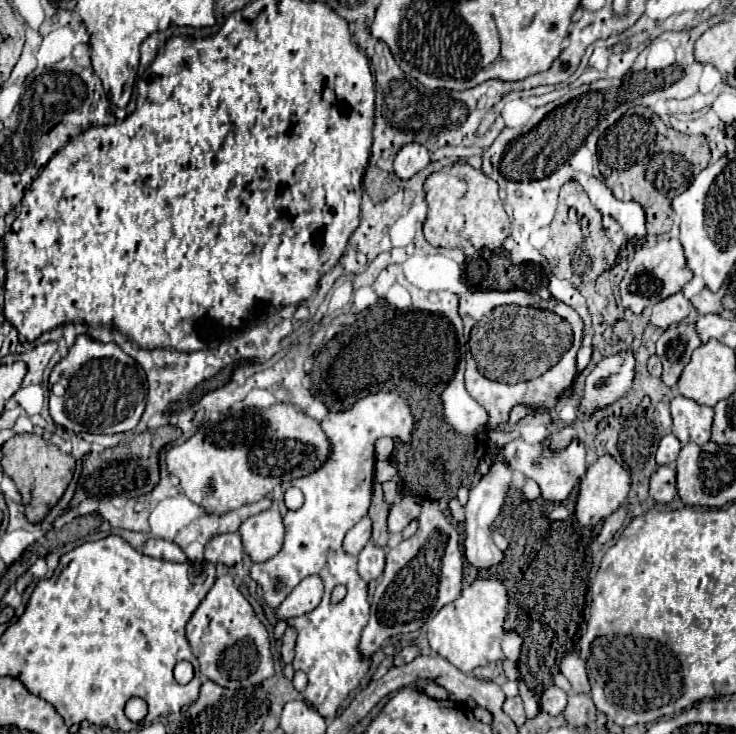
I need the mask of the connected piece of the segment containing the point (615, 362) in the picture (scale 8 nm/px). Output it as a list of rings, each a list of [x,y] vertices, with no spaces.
[[[622,352],[598,362],[586,378],[582,410],[592,412],[596,408],[606,408],[622,398],[632,386],[634,364],[636,362],[630,352]]]

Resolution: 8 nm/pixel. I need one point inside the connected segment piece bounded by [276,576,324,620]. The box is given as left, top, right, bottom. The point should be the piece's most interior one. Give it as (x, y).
(306, 596)

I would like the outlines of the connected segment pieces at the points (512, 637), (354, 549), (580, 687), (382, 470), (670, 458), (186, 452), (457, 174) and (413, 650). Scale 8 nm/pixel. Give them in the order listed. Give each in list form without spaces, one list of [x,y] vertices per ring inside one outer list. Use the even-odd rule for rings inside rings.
[[[506,632],[502,640],[504,654],[520,654],[520,648],[522,648],[522,638],[516,632]]]
[[[364,516],[344,538],[344,550],[348,554],[358,556],[358,552],[364,548],[364,544],[370,540],[372,536],[372,520],[370,516]]]
[[[574,654],[564,656],[562,662],[560,662],[560,672],[568,678],[574,692],[590,692],[586,666],[578,656],[574,656]]]
[[[378,462],[376,464],[376,482],[386,482],[386,480],[394,480],[394,482],[398,482],[398,486],[406,488],[392,462]]]
[[[666,434],[660,444],[658,444],[658,450],[656,450],[656,464],[666,464],[666,466],[672,466],[678,452],[680,452],[682,444],[680,440],[674,436],[674,434]]]
[[[274,404],[262,410],[250,406],[238,412],[232,410],[218,422],[204,420],[190,440],[166,450],[166,466],[168,474],[180,480],[182,494],[188,496],[190,502],[198,504],[208,514],[222,516],[244,504],[264,498],[268,492],[274,490],[274,486],[278,486],[284,480],[294,480],[314,472],[326,460],[328,452],[330,444],[320,424],[304,412],[296,410],[292,404]]]
[[[456,162],[432,172],[424,182],[428,216],[424,222],[424,236],[432,246],[442,248],[488,248],[496,250],[510,234],[510,220],[498,198],[498,184],[484,172],[468,164]]]
[[[408,646],[408,648],[404,648],[402,652],[398,652],[398,654],[396,654],[396,658],[394,658],[394,666],[410,664],[416,656],[418,656],[418,648],[416,648],[416,646]]]

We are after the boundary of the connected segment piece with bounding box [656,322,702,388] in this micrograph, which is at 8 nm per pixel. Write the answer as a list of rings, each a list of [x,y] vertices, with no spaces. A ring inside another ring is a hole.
[[[692,322],[672,324],[656,342],[656,356],[662,360],[664,372],[662,380],[674,388],[682,368],[688,364],[692,350],[700,346],[700,336],[696,336],[696,326]]]

